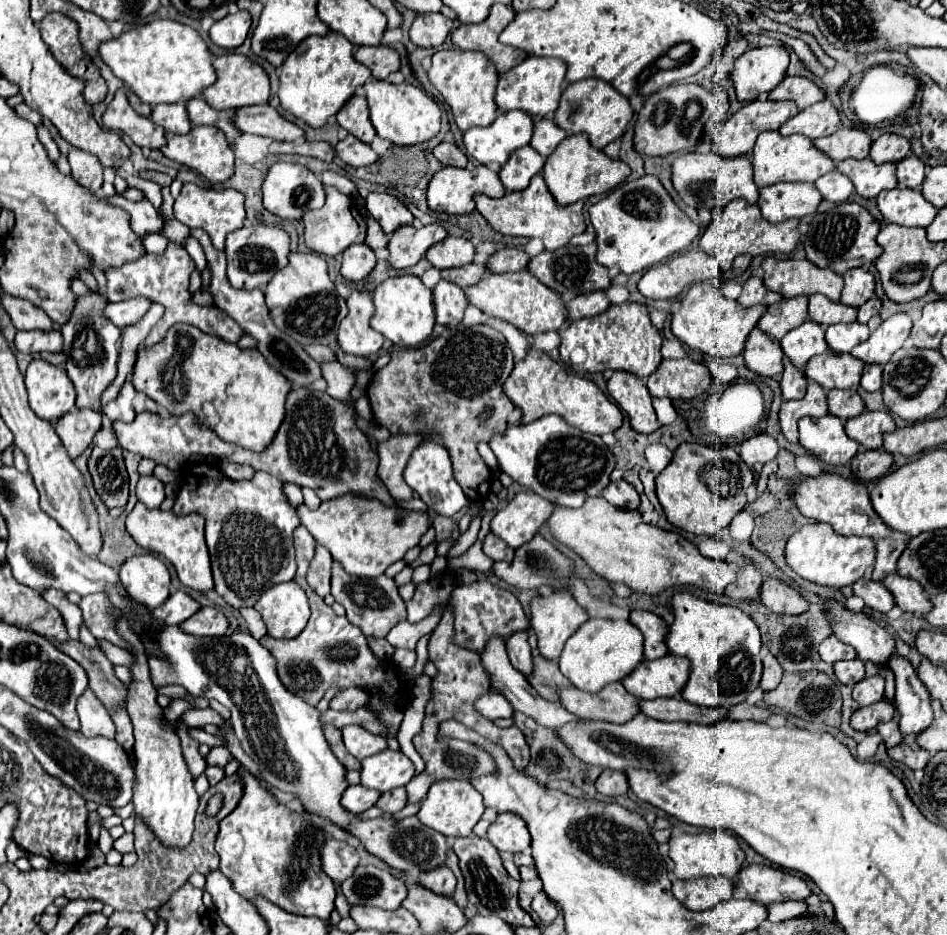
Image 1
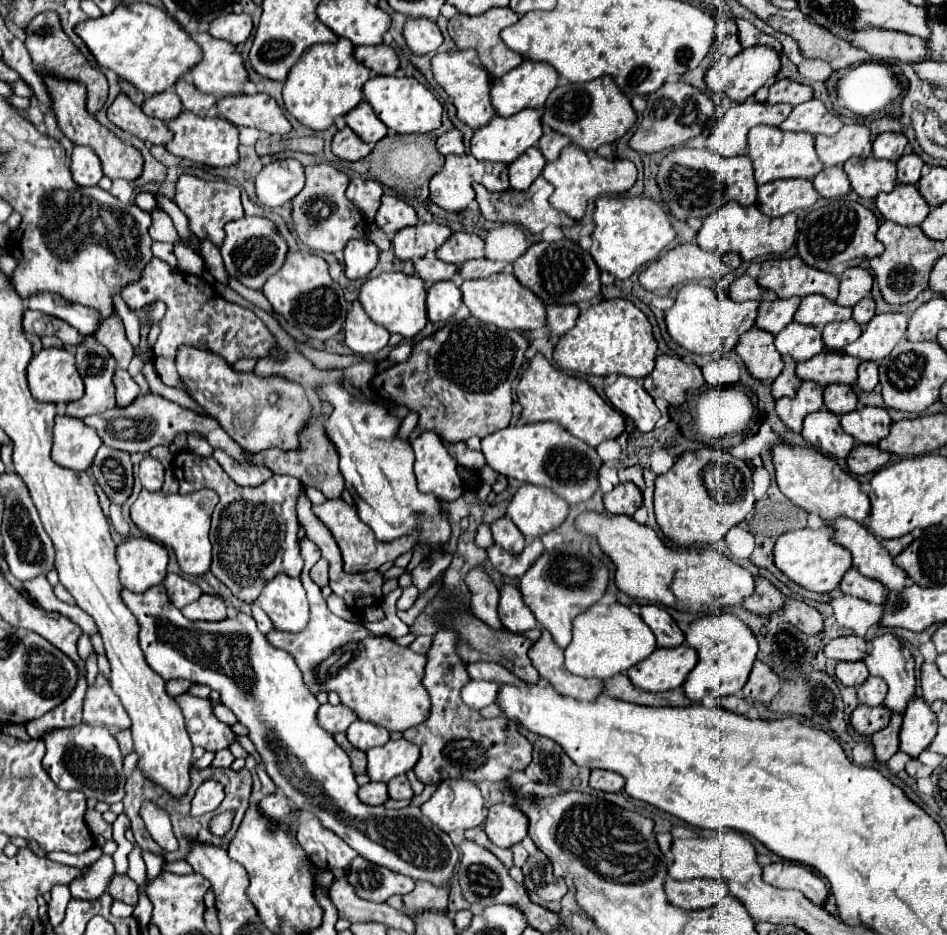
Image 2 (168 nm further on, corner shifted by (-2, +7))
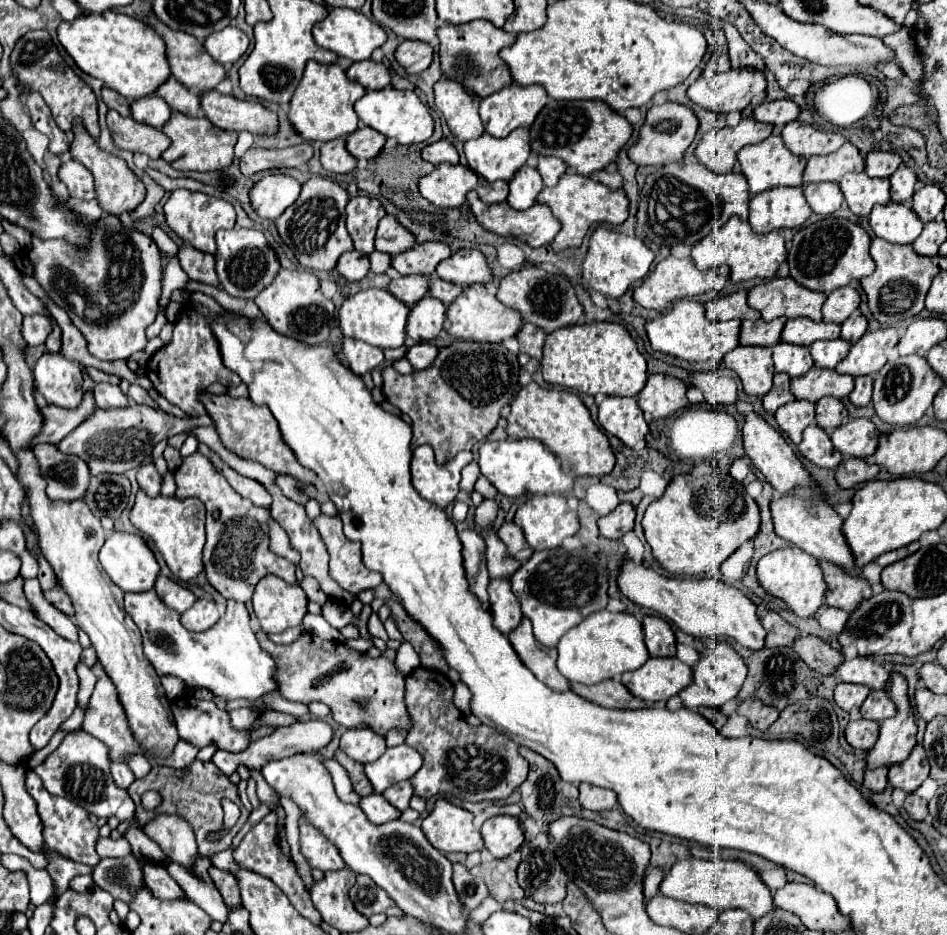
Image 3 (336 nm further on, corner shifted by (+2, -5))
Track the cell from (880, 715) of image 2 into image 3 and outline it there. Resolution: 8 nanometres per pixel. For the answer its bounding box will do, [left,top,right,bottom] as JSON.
[845,718,879,752]

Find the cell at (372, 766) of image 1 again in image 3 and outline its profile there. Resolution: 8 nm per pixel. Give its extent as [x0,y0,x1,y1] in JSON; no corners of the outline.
[365,744,423,794]

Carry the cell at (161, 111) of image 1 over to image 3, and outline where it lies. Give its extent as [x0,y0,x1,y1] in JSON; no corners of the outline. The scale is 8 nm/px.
[131,94,171,128]

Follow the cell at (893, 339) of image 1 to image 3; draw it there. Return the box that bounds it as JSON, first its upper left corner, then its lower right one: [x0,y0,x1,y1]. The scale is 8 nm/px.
[835,326,899,378]

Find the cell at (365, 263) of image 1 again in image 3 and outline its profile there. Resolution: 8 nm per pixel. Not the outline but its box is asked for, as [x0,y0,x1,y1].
[337,250,369,282]

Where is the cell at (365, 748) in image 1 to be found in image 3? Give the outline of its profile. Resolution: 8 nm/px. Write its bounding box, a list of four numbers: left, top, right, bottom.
[339,728,385,764]

